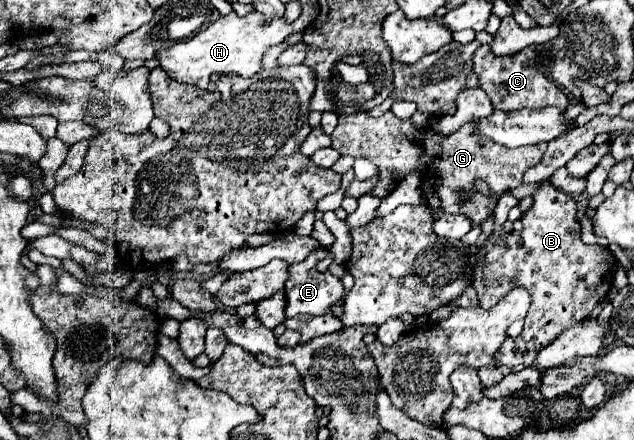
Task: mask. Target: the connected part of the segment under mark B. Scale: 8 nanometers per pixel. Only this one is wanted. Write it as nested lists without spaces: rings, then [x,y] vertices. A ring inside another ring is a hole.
[[[542,184],[532,194],[532,200],[534,200],[532,208],[522,214],[524,228],[520,232],[506,234],[504,236],[506,238],[506,246],[502,246],[502,248],[494,246],[492,242],[486,242],[486,246],[480,252],[480,256],[484,256],[484,262],[480,258],[478,264],[476,264],[476,280],[473,281],[472,285],[476,288],[477,298],[480,302],[480,307],[483,309],[489,310],[504,297],[506,292],[510,292],[512,288],[518,288],[518,286],[526,288],[530,292],[530,296],[532,296],[530,312],[526,314],[522,334],[518,338],[514,338],[514,340],[508,338],[502,344],[502,348],[494,354],[492,362],[478,370],[480,382],[484,386],[498,384],[504,376],[528,368],[532,364],[532,360],[536,358],[536,352],[540,352],[540,348],[546,348],[548,344],[552,344],[552,340],[556,340],[572,324],[576,324],[582,318],[586,318],[592,312],[592,308],[598,302],[602,302],[604,296],[612,288],[610,278],[614,276],[616,260],[614,260],[614,256],[612,256],[612,252],[608,248],[604,248],[604,246],[586,246],[580,240],[580,224],[576,220],[576,202],[568,194],[558,192],[552,184]]]

